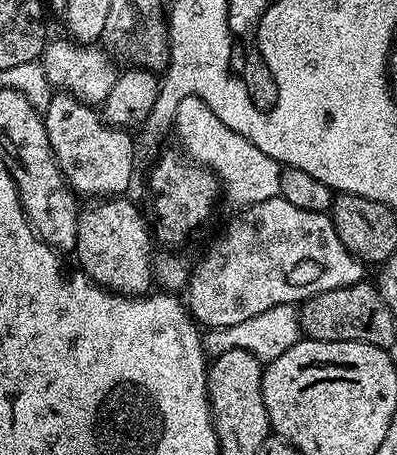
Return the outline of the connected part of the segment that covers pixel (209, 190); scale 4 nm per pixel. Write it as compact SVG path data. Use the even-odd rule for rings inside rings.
M175 151L165 152L151 167L151 207L159 222L158 238L160 235L167 243L185 242L202 223L210 221L219 195L221 199L219 178L209 168L192 163L186 154Z

